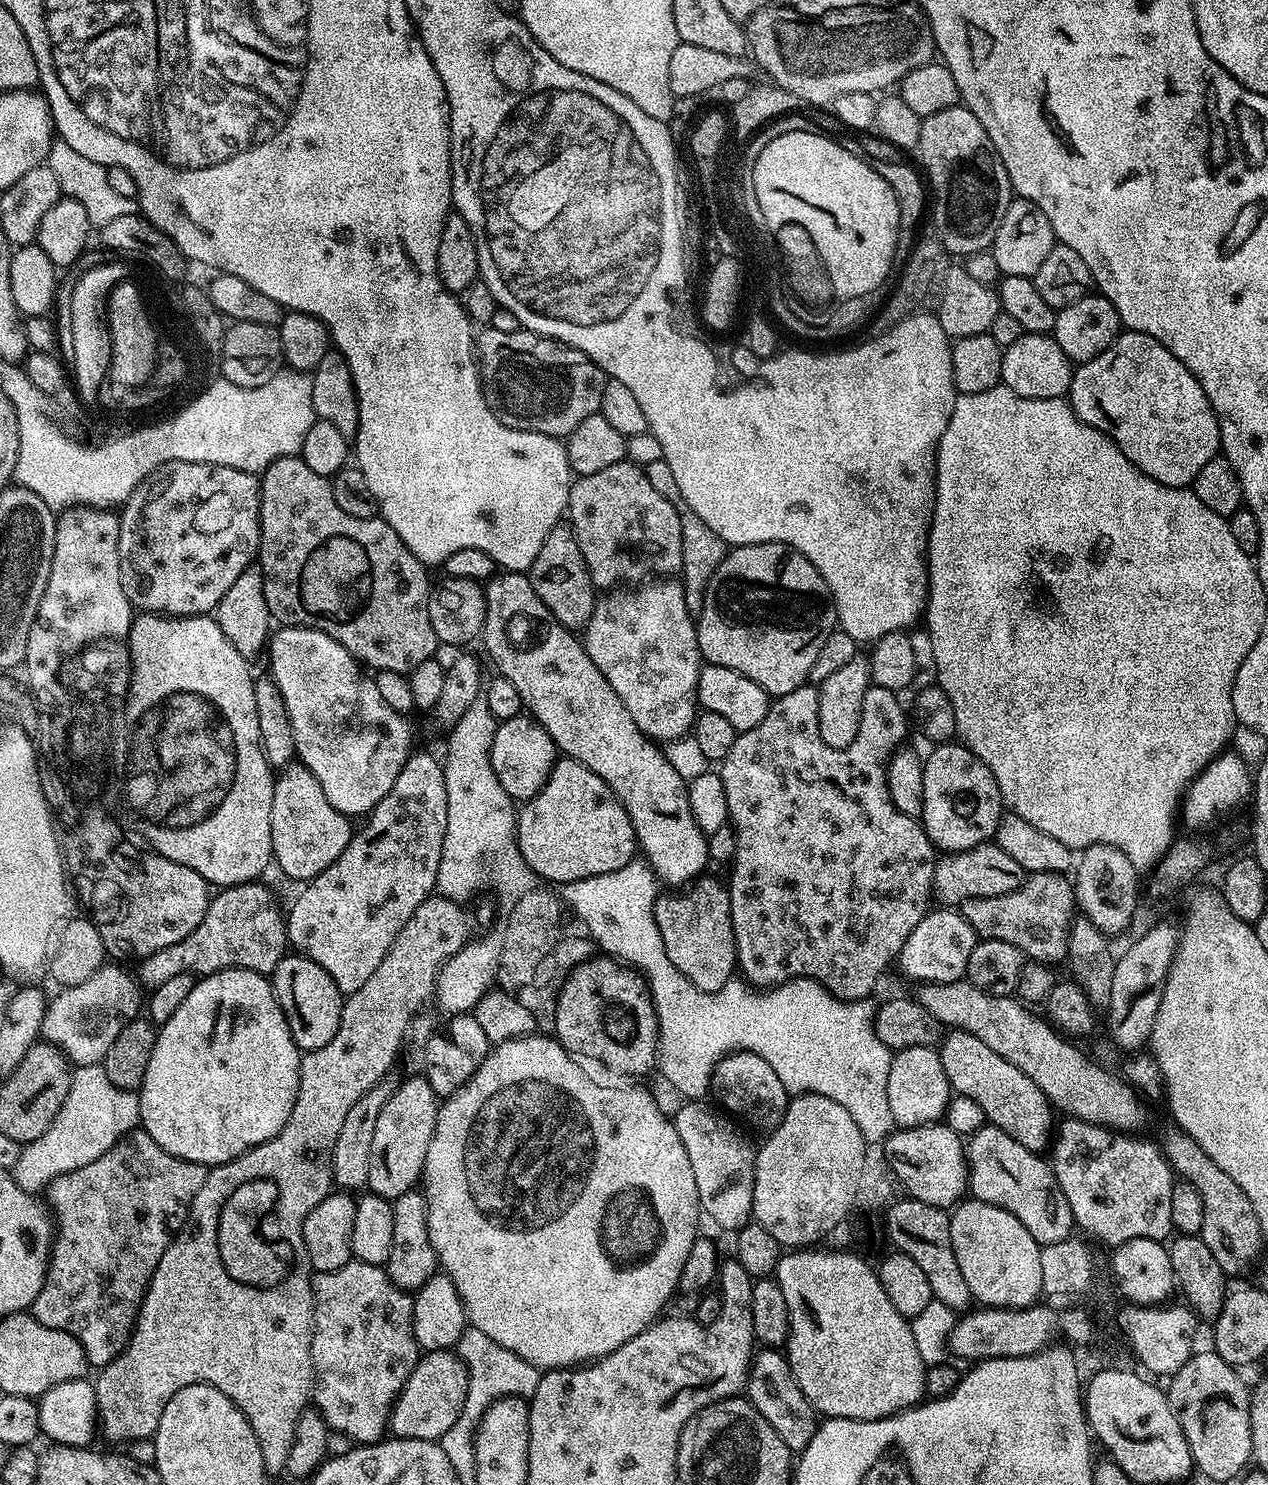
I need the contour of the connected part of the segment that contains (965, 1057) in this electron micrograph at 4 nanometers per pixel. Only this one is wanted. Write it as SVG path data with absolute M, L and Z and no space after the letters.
M955 1030L941 1039L938 1051L942 1058L942 1070L946 1070L953 1093L978 1102L987 1123L1010 1134L1014 1142L1022 1142L1022 1146L1031 1152L1040 1154L1049 1147L1054 1136L1054 1109L1048 1103L1048 1096L1042 1094L1042 1090L1038 1090L1038 1086L1034 1086L1034 1082L1030 1082L1030 1078L1026 1078L1014 1062L1006 1062L1006 1058L990 1050L990 1046L974 1038L974 1034Z

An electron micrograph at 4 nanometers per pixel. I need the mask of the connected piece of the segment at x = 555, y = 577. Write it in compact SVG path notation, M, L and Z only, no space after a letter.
M558 526L546 534L542 542L542 550L538 550L538 558L534 558L531 568L526 573L531 580L538 598L554 614L554 618L569 630L583 629L596 609L598 599L586 562L582 558L582 550L578 550L578 542L574 538L571 527Z

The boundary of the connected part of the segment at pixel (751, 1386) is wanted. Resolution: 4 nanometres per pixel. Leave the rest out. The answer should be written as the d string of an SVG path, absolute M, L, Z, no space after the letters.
M764 1346L753 1355L746 1399L754 1406L754 1410L758 1410L758 1414L762 1414L762 1418L766 1418L766 1422L770 1422L770 1426L774 1426L778 1438L786 1442L792 1453L799 1454L806 1450L806 1446L810 1446L810 1438L814 1438L818 1427L818 1413L806 1394L802 1394L798 1382L792 1376L787 1355L779 1347Z

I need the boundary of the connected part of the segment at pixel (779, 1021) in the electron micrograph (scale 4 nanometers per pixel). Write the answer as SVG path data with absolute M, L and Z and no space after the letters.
M633 858L626 866L622 866L622 870L614 870L610 874L598 874L594 878L582 878L573 884L565 884L562 888L562 900L565 905L572 907L572 912L585 924L587 935L594 941L597 949L601 953L607 954L609 957L615 958L617 961L623 962L625 965L637 969L641 976L648 981L648 993L652 996L652 1005L656 1007L656 1024L660 1028L658 1037L658 1072L659 1075L665 1076L670 1080L671 1085L678 1090L684 1098L689 1101L696 1102L701 1098L707 1097L710 1092L712 1083L712 1071L714 1066L723 1056L729 1056L732 1052L753 1052L758 1054L758 1058L766 1058L766 1062L770 1062L774 1074L778 1074L778 1078L782 1078L782 1086L788 1089L789 1093L799 1094L802 1092L813 1092L814 1094L822 1094L822 1098L830 1098L830 1102L838 1102L838 1106L843 1106L846 1114L850 1114L850 1118L854 1118L854 1122L858 1122L858 1130L862 1130L862 1138L869 1145L883 1145L884 1141L892 1135L894 1125L892 1115L890 1114L890 1102L886 1098L886 1078L890 1078L890 1062L894 1055L891 1048L887 1048L878 1038L874 1030L874 1018L876 1017L877 1005L871 999L866 1000L840 1000L836 996L832 996L822 987L816 980L788 980L785 984L777 984L767 990L753 990L743 979L733 978L726 982L726 986L722 986L722 990L717 992L699 992L697 988L693 988L691 982L678 971L670 962L670 958L666 958L666 946L662 946L662 936L658 934L658 926L654 918L654 910L652 907L656 904L658 895L658 881L655 872L648 866L648 861L643 858Z

